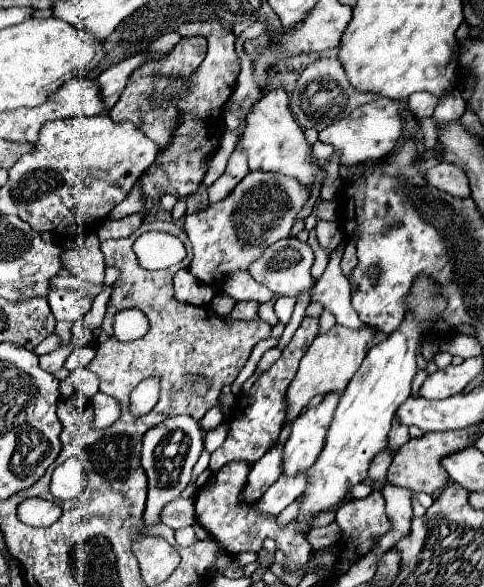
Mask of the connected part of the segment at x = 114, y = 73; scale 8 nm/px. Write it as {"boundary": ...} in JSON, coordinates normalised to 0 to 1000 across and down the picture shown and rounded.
{"boundary":[[[281,92],[281,95],[269,95],[227,116],[219,116],[202,133],[202,150],[211,153],[211,167],[219,167],[219,187],[211,187],[211,194],[223,194],[223,187],[244,174],[269,126],[289,112],[298,109],[298,92]]]}

